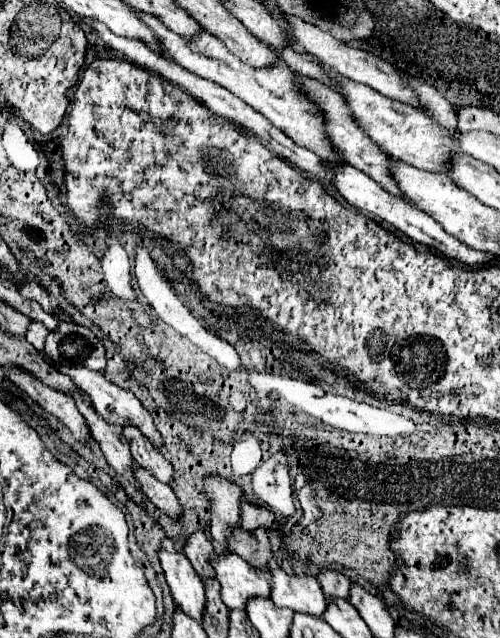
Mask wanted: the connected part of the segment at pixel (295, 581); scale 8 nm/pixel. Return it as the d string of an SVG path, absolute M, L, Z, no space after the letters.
M280 566L270 570L272 596L270 600L280 608L290 608L300 614L322 618L326 610L326 596L322 586L312 576L288 576Z

